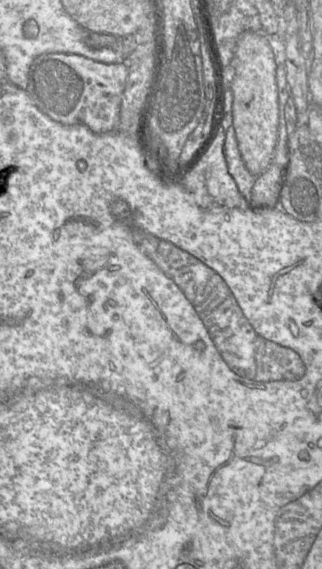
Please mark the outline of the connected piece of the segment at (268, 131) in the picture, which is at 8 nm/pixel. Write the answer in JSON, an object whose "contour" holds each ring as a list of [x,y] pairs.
{"contour":[[[259,32],[242,33],[237,40],[231,65],[234,69],[231,83],[232,125],[245,166],[253,175],[259,176],[273,159],[279,128],[277,66],[268,40]]]}

